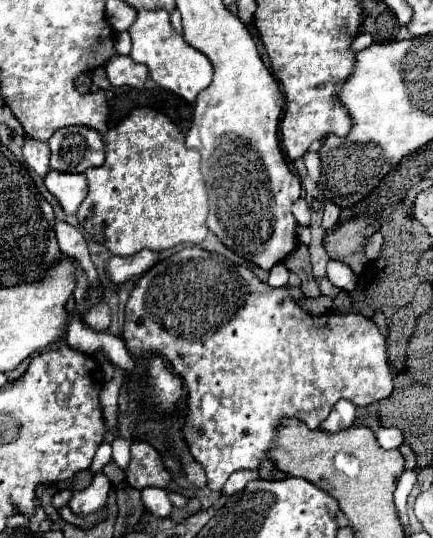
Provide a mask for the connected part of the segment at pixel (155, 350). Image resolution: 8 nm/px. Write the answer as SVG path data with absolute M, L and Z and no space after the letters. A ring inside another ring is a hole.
M186 247L178 253L174 253L168 259L158 261L152 269L148 269L136 283L136 287L130 293L130 299L126 303L124 309L126 317L124 317L124 343L128 353L134 359L150 359L150 357L162 357L170 363L172 371L176 377L182 379L184 387L186 387L186 415L184 415L184 423L182 423L182 437L190 449L190 455L194 457L196 463L200 463L206 471L208 477L208 489L210 491L222 491L224 483L228 481L228 477L234 471L240 469L258 469L260 461L268 455L272 443L276 441L278 435L278 425L282 423L282 419L288 417L296 417L296 419L304 419L304 423L314 429L318 427L330 413L330 409L334 407L334 403L338 399L348 399L354 405L366 407L370 403L376 403L384 397L388 397L392 393L392 369L388 363L388 355L386 355L386 337L380 333L380 329L376 327L376 323L360 313L346 313L346 315L338 315L338 313L322 313L322 315L310 315L306 313L290 295L290 287L270 287L268 283L260 281L254 271L250 267L244 265L232 265L224 255L218 253L210 253L206 249L200 247Z

